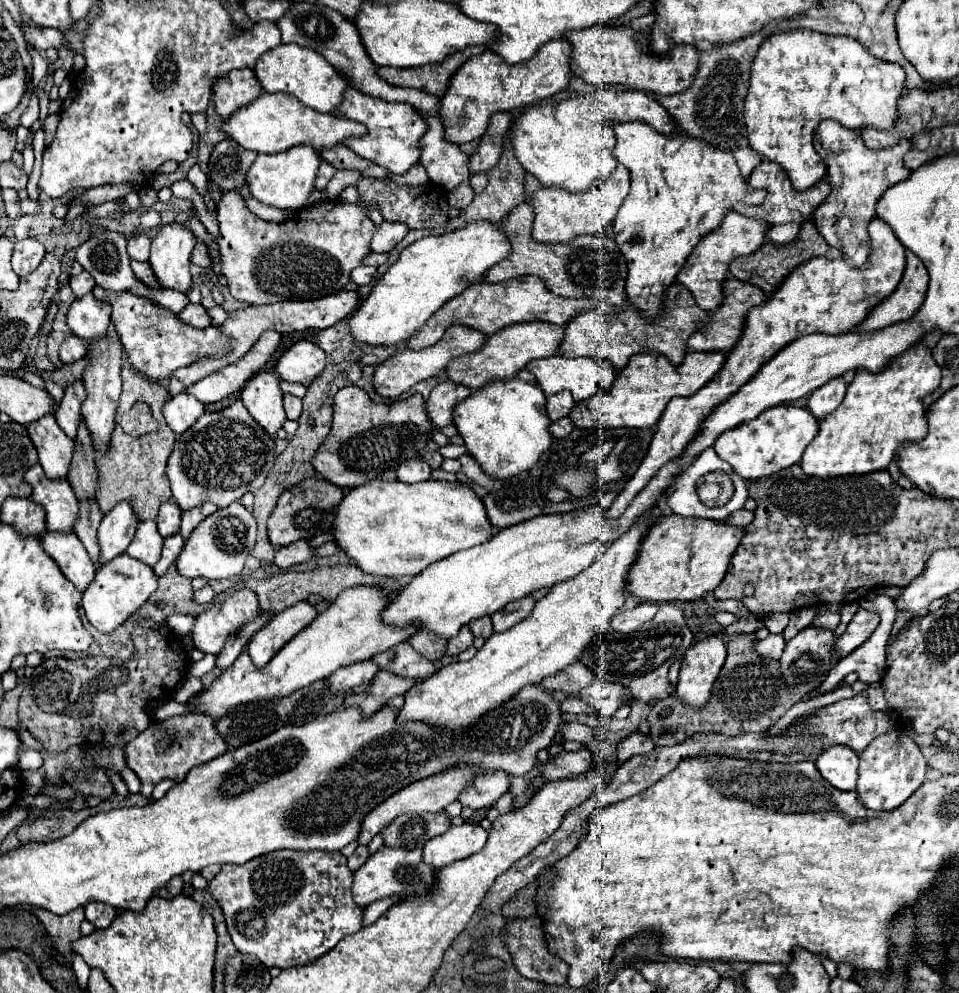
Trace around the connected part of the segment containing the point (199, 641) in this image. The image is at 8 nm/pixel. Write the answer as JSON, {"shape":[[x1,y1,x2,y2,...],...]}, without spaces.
{"shape":[[238,590,222,604,206,610,196,618,192,640,194,646,206,654,220,654,226,640,232,638,244,624,260,614,258,594,252,590]]}

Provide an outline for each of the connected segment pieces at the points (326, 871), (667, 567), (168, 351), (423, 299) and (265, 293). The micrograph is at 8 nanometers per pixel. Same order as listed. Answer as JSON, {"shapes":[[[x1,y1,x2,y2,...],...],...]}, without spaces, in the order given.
{"shapes":[[[276,850,242,866,224,864,216,878,210,880,208,890,224,912,228,932,238,952,254,954,268,968,278,966,280,970,288,970,310,964,332,950,344,936,362,928,362,908,352,900,352,872,340,852]],[[678,514,660,516,644,538,638,560,628,574,628,592,650,602,686,602,702,598,720,586,742,538,742,526,702,518,684,518]],[[94,288,92,294,96,294,96,298,100,302,106,302,112,306,112,324,116,328,116,334,124,346,124,352,130,360,130,364,154,378,154,380,164,380,170,378,174,370,194,364,202,358,220,358,224,354,228,354,232,350,232,342,228,340,228,336,224,336,224,332,220,332,218,326,208,326,208,328,192,328,184,322,180,322,174,312,170,312,168,308,156,306,146,298,140,298,136,294,130,292,104,292,102,288]],[[480,220,480,224,468,224,464,228,458,228,456,232,420,238,418,242,402,250,398,262,386,270,386,274,378,280,374,290,368,294,368,298,350,316,348,324,350,324,352,338,368,346,404,346,444,302,462,294,472,284,478,284,484,278,484,272,494,264,498,264,500,260,508,258,508,254,510,254,508,236,500,232,498,224,488,224,488,220]],[[226,192,216,208,220,224,218,244,222,254,222,274,228,280,230,294,246,304,314,300,344,290,344,286,350,282,352,270,362,266,364,256,368,256,368,244,372,240,372,232,376,230,372,220,366,218,356,204,348,204,342,200,324,200,316,206,302,208,290,220,280,224,266,222,252,214,238,192]]]}

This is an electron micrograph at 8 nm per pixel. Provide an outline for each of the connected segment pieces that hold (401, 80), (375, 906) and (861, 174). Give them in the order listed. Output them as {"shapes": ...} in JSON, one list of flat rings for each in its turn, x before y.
{"shapes":[[[470,46,466,50,460,50,446,60,438,64,426,64,422,68,392,68,384,66,378,68,378,74,392,86,408,86,408,88,418,88,424,92,430,92,434,96,444,96,450,84,450,78,458,72,458,68,470,60,472,56,482,54,486,48,484,46]],[[392,896,392,898,384,898,384,900,378,900,378,902,372,902,370,906,364,908,364,926,370,926,374,924,392,904,396,904,400,898,398,896]],[[824,120,816,128,814,146,828,168,826,176,832,184,828,200,814,212,814,224,828,244,844,252,844,258,850,262,850,266,866,268,870,256,868,224,876,216,876,202,880,200,882,192,898,182,904,182,910,176,910,170,904,166,902,158,912,150,912,144,908,140,902,140,894,148,870,150,864,146,860,136,856,136,856,132,844,128,838,122]]]}

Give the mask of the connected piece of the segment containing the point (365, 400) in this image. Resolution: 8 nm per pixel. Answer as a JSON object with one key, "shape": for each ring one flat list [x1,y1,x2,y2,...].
{"shape":[[352,384,352,386,342,388,334,396,332,430,328,434,328,440,324,440,324,444,316,452,312,464,318,470,318,474,322,474,332,484,336,484,340,488,356,488,358,484,364,484,368,480,376,480,376,476,380,478,384,472,392,470,392,460,394,460,394,470,396,470,404,460,424,456,424,448,428,452,428,442,432,440,432,432,434,432,434,426,428,420,426,404,424,404,424,398,420,394,412,396,408,400,394,402,394,404,376,404,374,400,370,400,366,390]]}

